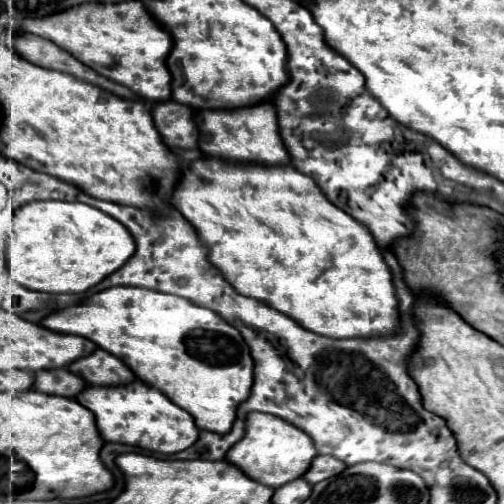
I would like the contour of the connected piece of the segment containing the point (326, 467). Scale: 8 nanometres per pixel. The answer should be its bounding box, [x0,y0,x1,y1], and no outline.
[303,456,347,484]

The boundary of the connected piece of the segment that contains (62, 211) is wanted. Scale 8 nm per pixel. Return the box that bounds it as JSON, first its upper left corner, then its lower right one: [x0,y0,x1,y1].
[7,202,135,294]

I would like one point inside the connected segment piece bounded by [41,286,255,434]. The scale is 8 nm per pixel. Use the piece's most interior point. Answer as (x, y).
(199, 360)

